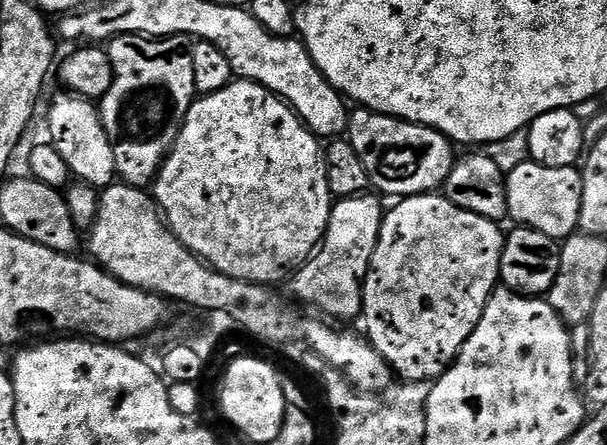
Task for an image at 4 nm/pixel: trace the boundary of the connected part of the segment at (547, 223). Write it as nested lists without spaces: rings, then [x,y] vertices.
[[[527,160],[506,174],[508,184],[508,213],[513,223],[546,232],[546,236],[563,240],[577,233],[582,212],[582,173],[576,166],[546,168]]]

